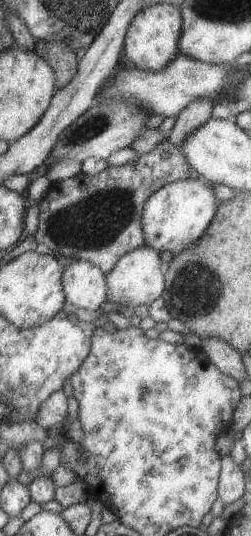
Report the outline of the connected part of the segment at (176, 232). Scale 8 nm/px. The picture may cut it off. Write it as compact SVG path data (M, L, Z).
M198 176L170 182L151 193L143 205L141 229L145 246L155 249L159 254L168 251L179 254L192 245L213 221L219 202L215 199L212 185Z

